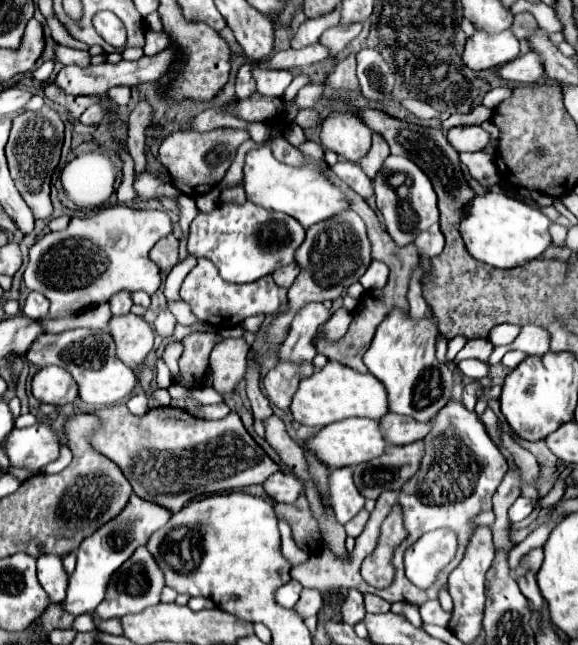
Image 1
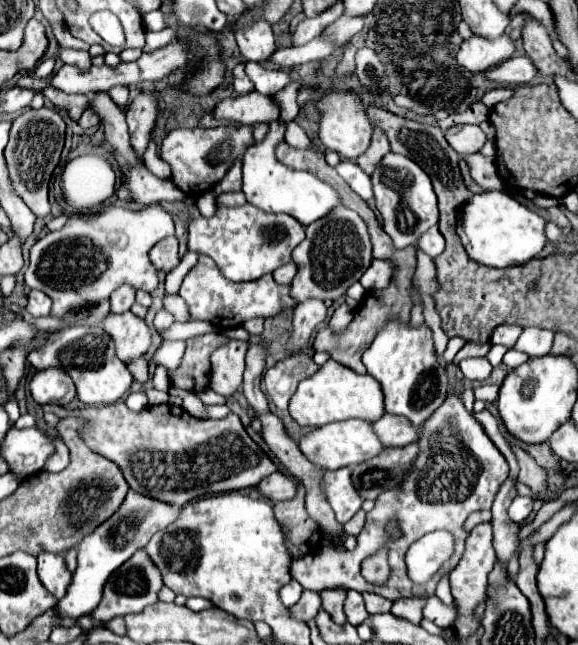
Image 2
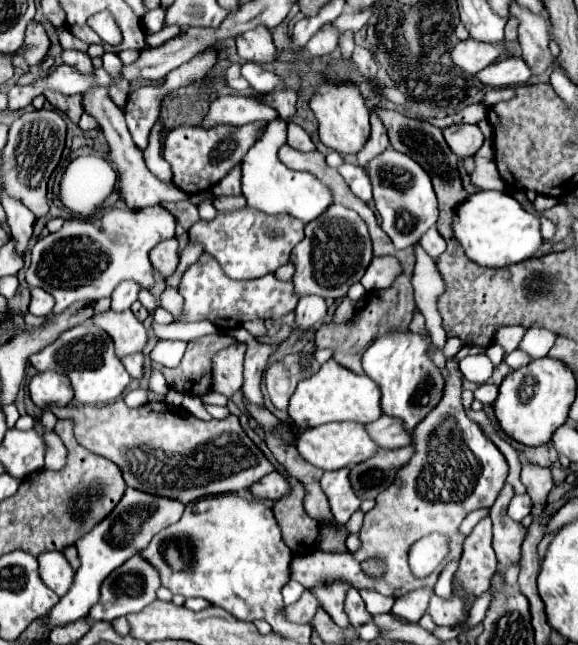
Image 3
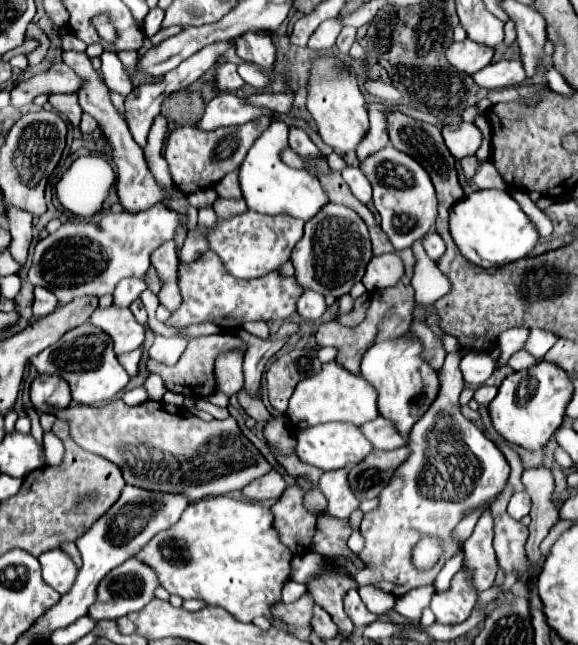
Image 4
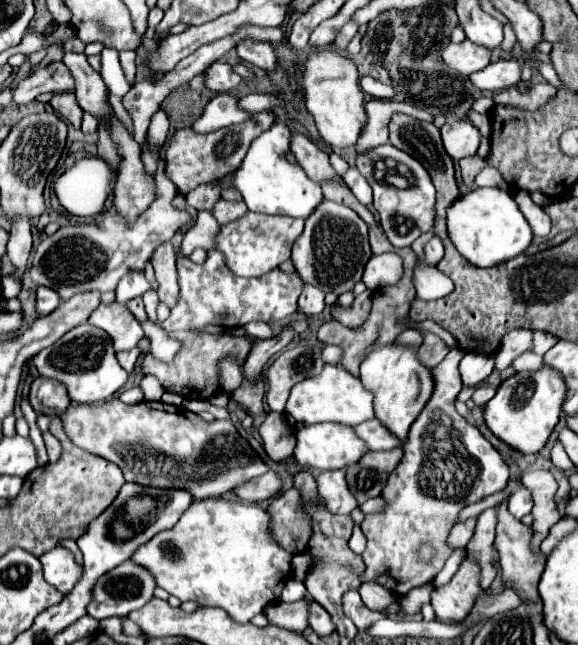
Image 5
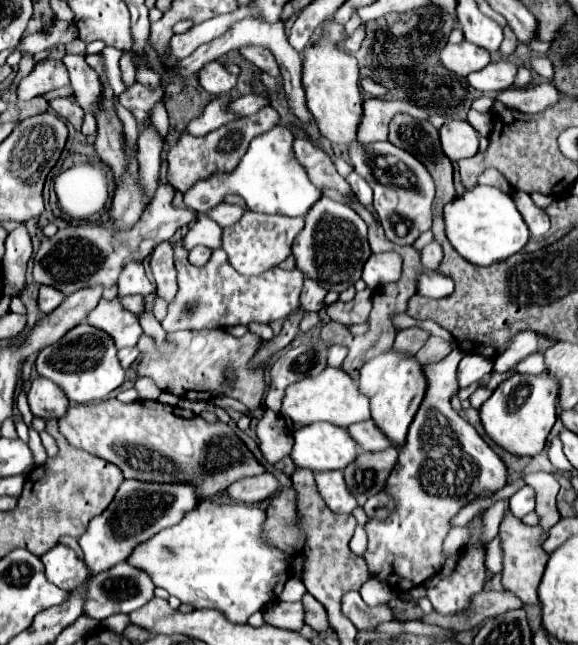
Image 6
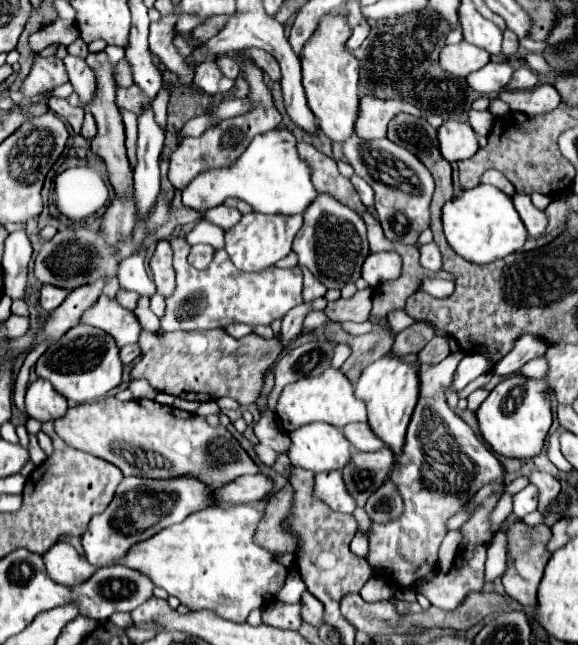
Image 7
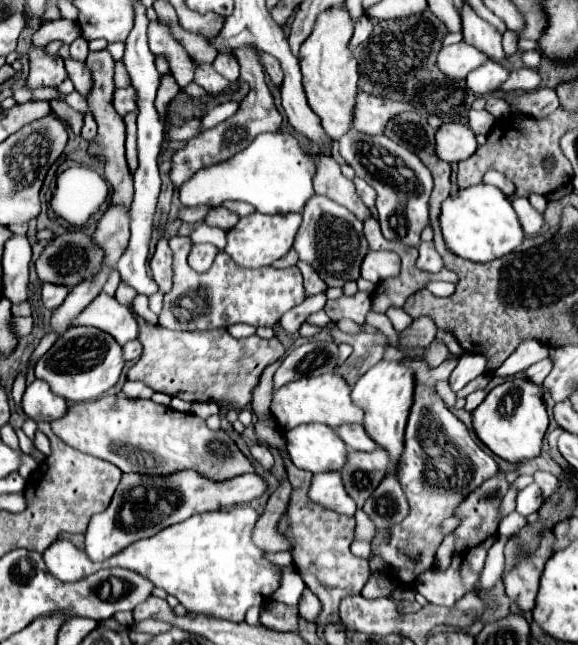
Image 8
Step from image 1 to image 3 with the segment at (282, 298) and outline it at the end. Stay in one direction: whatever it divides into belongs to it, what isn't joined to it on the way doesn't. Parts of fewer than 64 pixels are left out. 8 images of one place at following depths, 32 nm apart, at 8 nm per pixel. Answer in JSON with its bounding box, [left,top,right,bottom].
[180,254,298,330]

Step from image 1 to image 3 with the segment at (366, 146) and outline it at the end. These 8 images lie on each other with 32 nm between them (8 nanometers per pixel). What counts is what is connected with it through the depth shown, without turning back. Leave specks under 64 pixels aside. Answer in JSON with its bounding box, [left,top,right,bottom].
[310,84,370,156]

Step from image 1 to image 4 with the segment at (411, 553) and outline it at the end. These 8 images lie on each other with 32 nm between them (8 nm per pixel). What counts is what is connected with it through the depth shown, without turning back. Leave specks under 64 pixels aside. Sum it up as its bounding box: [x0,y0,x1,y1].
[412,536,443,572]

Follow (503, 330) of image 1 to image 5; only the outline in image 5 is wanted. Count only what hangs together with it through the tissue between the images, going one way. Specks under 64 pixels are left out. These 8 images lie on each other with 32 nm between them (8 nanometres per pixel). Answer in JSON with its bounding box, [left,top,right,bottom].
[494,330,532,370]

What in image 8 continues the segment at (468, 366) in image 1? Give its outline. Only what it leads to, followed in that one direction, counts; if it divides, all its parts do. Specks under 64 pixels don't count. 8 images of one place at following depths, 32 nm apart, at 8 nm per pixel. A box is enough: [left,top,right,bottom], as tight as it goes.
[450,354,486,392]

